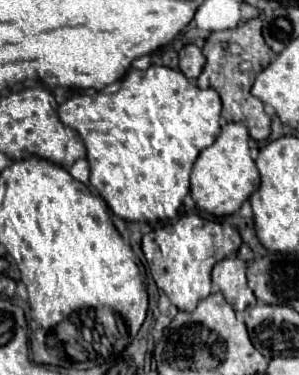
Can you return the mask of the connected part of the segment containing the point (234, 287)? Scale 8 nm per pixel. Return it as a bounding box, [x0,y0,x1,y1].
[213,258,255,312]

